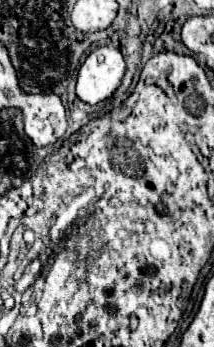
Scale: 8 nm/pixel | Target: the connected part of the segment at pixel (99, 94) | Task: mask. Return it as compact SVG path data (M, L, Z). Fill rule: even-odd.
M113 46L95 48L83 62L77 78L77 98L85 104L99 104L121 86L125 60Z

